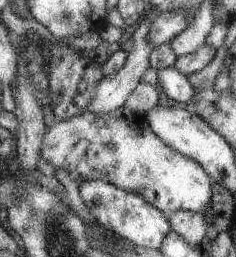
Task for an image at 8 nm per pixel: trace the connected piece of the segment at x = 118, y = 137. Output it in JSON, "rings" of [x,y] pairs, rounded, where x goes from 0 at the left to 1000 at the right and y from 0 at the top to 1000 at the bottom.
{"rings":[[[525,420],[441,444],[390,444],[369,432],[288,467],[242,467],[178,537],[174,607],[229,654],[275,661],[339,728],[364,700],[441,700],[487,724],[589,747],[636,794],[657,794],[686,821],[797,817],[856,829],[886,778],[890,794],[903,794],[903,739],[915,720],[864,646],[720,576],[640,498],[619,451],[576,455],[547,436],[538,444]]]}

